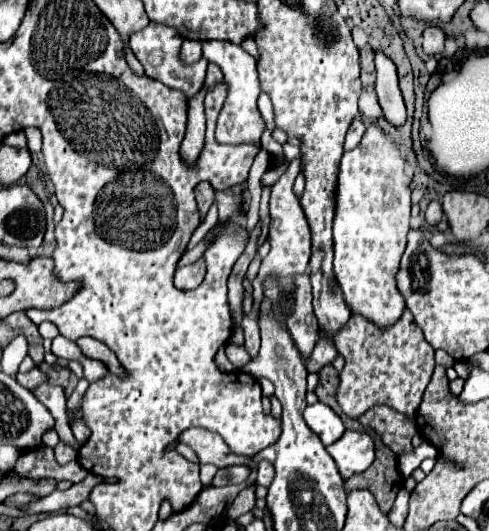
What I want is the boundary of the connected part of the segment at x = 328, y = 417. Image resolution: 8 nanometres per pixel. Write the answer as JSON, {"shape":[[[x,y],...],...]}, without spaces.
{"shape":[[[325,403],[307,405],[303,417],[305,417],[307,427],[315,435],[319,435],[319,439],[323,441],[323,445],[335,443],[343,435],[343,431],[345,431],[339,415],[331,407],[327,407]]]}

